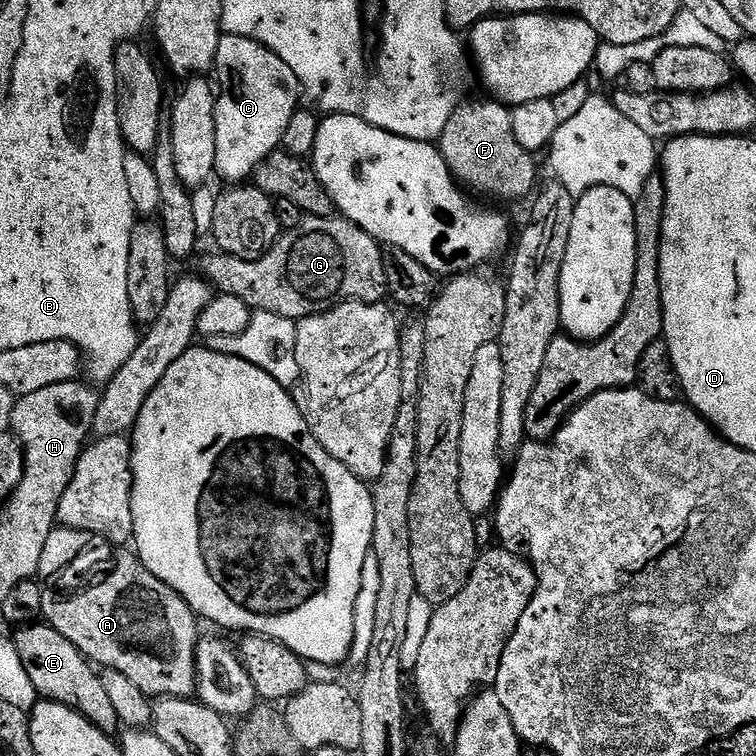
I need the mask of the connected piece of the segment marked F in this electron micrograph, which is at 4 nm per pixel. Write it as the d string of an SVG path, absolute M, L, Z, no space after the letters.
M497 100L485 101L461 103L441 128L438 147L448 169L461 185L469 184L484 196L493 196L496 200L531 197L538 182L533 153L518 146L511 109Z

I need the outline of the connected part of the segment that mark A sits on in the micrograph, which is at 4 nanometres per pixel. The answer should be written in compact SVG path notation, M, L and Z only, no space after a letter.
M117 551L115 560L112 573L101 584L89 583L80 600L72 600L72 604L48 604L48 613L43 619L88 657L93 665L126 674L126 678L130 678L130 682L134 682L134 686L150 698L191 697L196 692L196 645L202 639L200 628L196 625L196 613L173 588L146 570L135 551Z

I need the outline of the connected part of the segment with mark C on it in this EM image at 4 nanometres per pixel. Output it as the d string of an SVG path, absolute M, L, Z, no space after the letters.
M221 35L215 72L218 85L215 175L228 180L224 182L244 182L271 152L281 147L286 126L302 100L302 89L298 78L294 78L294 70L278 54L241 36Z

